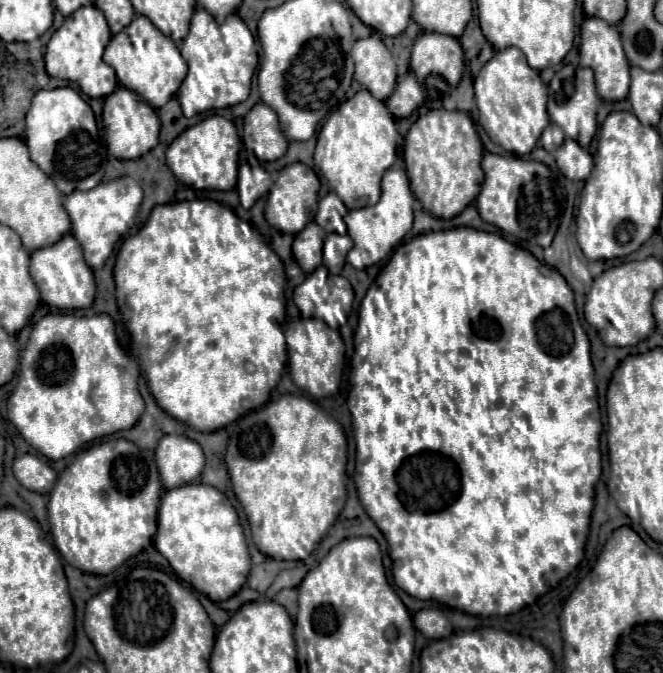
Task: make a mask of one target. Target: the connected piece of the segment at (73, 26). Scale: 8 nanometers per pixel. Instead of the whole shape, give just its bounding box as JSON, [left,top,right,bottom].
[45,6,117,98]

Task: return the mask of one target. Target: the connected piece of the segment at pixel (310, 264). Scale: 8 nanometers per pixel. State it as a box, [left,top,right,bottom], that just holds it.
[293,222,325,274]

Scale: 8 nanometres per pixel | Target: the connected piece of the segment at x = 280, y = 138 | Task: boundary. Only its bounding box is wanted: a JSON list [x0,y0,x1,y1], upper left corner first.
[243,104,287,162]

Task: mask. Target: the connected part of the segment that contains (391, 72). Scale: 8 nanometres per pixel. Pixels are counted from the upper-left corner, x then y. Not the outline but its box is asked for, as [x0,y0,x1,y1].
[353,34,397,100]

